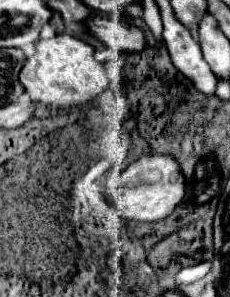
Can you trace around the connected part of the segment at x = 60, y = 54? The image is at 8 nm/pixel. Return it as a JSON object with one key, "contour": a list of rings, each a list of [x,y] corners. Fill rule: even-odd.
{"contour":[[[56,35],[36,43],[34,55],[24,61],[20,69],[20,83],[36,105],[50,109],[70,109],[90,103],[96,95],[108,89],[104,65],[92,57],[94,49],[70,35]]]}

